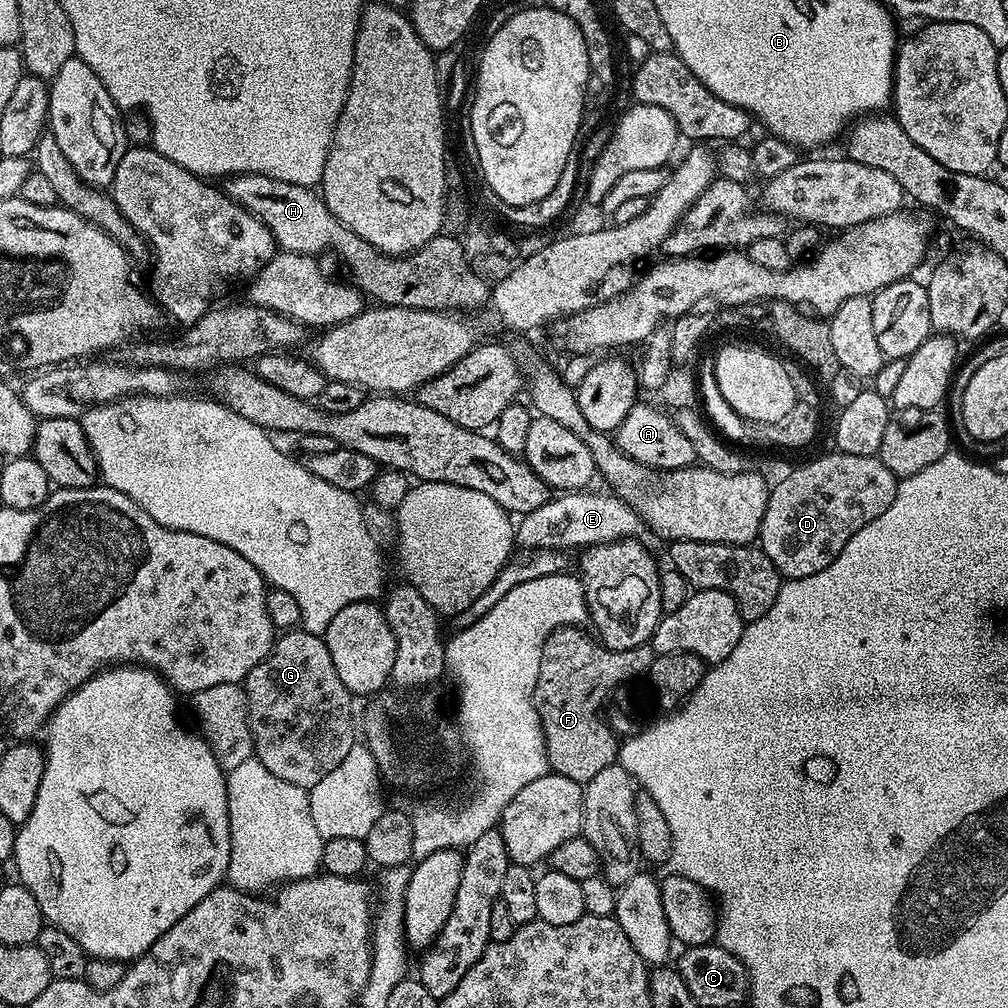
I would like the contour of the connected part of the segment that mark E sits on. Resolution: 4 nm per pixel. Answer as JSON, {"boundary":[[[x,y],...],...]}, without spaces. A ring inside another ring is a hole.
{"boundary":[[[581,490],[579,492],[566,492],[553,495],[545,504],[538,506],[538,510],[525,512],[519,517],[514,528],[514,540],[521,549],[525,548],[558,548],[569,550],[583,550],[589,544],[605,544],[615,540],[627,540],[637,535],[636,531],[642,528],[640,515],[628,505],[627,502],[611,490],[604,492],[592,492],[593,490]]]}

